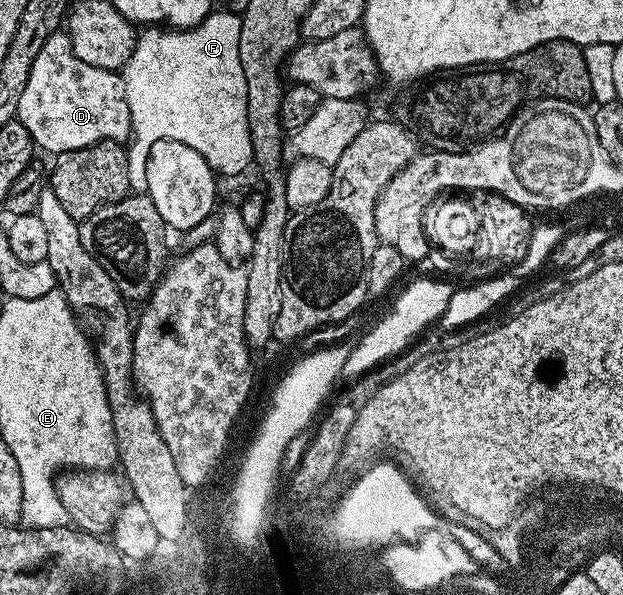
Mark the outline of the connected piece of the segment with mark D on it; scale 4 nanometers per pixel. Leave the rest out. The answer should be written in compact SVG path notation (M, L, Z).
M59 31L48 35L48 43L40 47L36 63L28 75L24 95L20 95L20 107L16 118L26 128L39 150L49 155L76 151L80 147L95 145L101 141L125 142L130 137L130 112L121 76L115 70L92 67L74 54L69 32Z

